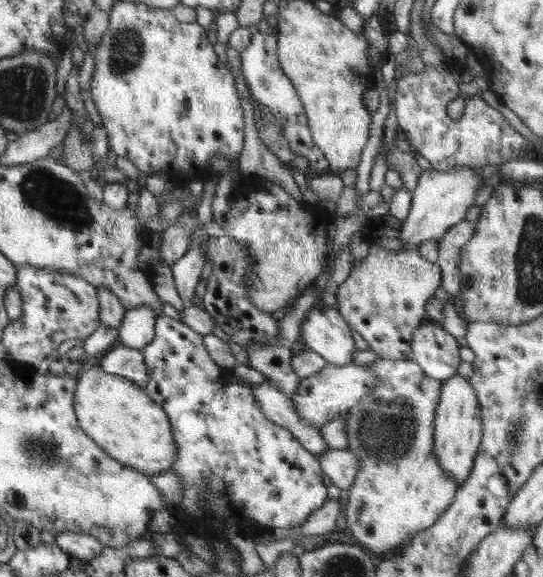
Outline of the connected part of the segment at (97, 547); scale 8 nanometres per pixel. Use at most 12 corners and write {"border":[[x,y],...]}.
{"border":[[60,532],[56,545],[66,558],[94,560],[104,549],[88,534]]}

